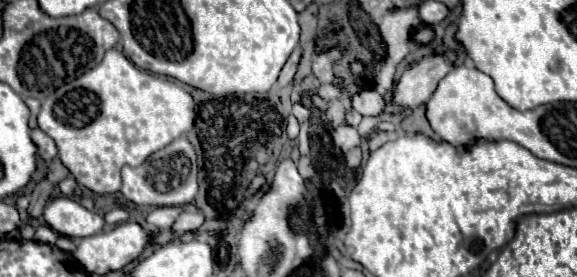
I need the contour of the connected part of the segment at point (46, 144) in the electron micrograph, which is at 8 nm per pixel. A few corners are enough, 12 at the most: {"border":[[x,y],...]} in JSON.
{"border":[[40,128],[32,130],[32,142],[40,160],[56,158],[58,148]]}

